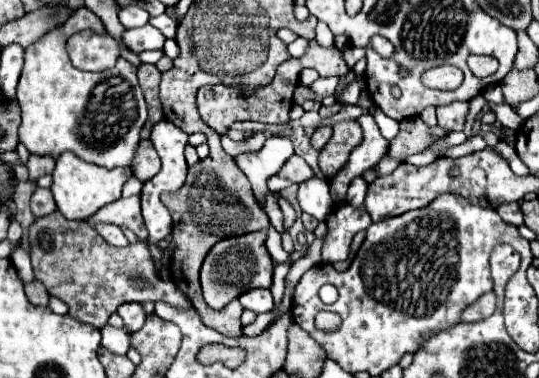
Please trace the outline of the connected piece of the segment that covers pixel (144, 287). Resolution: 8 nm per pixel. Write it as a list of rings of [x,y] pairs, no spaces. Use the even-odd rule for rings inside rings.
[[[140,195],[110,203],[110,221],[132,229],[138,241],[126,247],[112,247],[96,233],[94,225],[86,221],[70,221],[58,211],[34,219],[28,229],[34,275],[50,295],[68,305],[68,315],[94,329],[102,329],[122,303],[166,301],[182,309],[192,307],[190,299],[182,297],[172,281],[162,281],[154,275],[154,265],[146,247],[146,227],[140,213]]]

